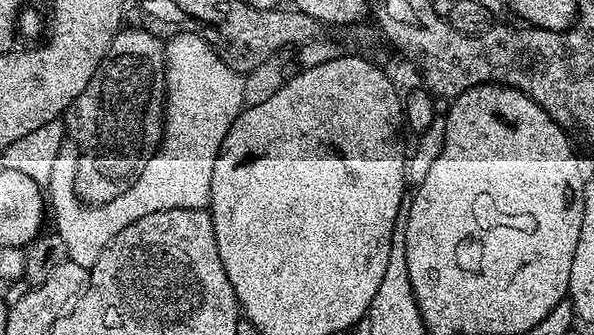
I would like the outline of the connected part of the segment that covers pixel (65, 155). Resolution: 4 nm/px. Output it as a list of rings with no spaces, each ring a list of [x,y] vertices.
[[[179,31],[164,41],[164,136],[160,138],[160,145],[156,148],[156,153],[150,159],[150,163],[146,163],[146,167],[142,167],[142,175],[138,175],[138,179],[130,187],[130,191],[122,191],[122,195],[118,195],[118,199],[110,199],[110,203],[102,203],[101,205],[86,205],[84,200],[76,194],[76,176],[78,175],[78,159],[80,158],[80,150],[76,144],[70,139],[66,139],[62,143],[62,147],[58,147],[58,155],[54,159],[52,170],[50,170],[50,179],[46,186],[46,205],[50,210],[50,221],[56,224],[54,233],[61,237],[62,242],[66,243],[66,255],[68,260],[78,263],[78,267],[86,267],[91,270],[94,263],[98,263],[98,255],[102,255],[104,250],[113,239],[122,231],[126,231],[126,227],[130,227],[130,223],[138,223],[138,219],[146,219],[146,215],[154,215],[154,211],[170,211],[171,209],[202,209],[208,205],[210,199],[210,175],[214,175],[214,159],[218,159],[220,149],[224,146],[226,139],[226,131],[230,131],[230,127],[234,123],[234,119],[238,119],[238,115],[246,108],[243,99],[243,87],[240,86],[243,81],[242,75],[236,76],[231,70],[224,68],[220,61],[205,48],[204,43],[199,39],[196,31]]]

